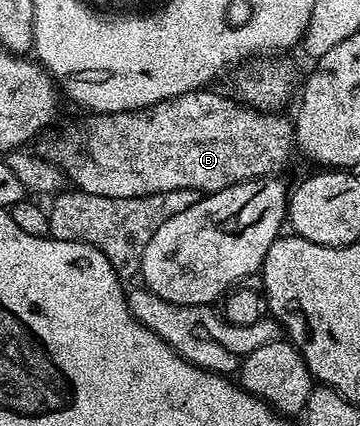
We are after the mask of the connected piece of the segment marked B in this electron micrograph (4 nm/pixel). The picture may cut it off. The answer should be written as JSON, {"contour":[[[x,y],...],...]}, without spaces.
{"contour":[[[198,90],[188,92],[187,94],[179,94],[170,100],[164,100],[158,104],[151,105],[150,108],[139,108],[135,112],[107,112],[104,114],[86,115],[86,120],[82,122],[78,128],[65,128],[62,132],[57,132],[54,136],[45,134],[36,141],[36,155],[42,156],[49,163],[63,173],[69,180],[74,189],[86,192],[87,194],[95,194],[103,198],[143,198],[144,196],[154,196],[155,194],[163,194],[164,192],[174,192],[175,190],[183,190],[189,188],[192,192],[198,194],[208,194],[218,192],[227,186],[235,186],[239,182],[247,182],[248,180],[258,180],[264,176],[277,176],[289,164],[293,152],[295,156],[295,124],[292,119],[289,120],[285,114],[274,114],[272,112],[259,112],[255,108],[250,108],[236,99],[228,100],[225,96],[220,96],[217,92],[209,92],[213,90]]]}

